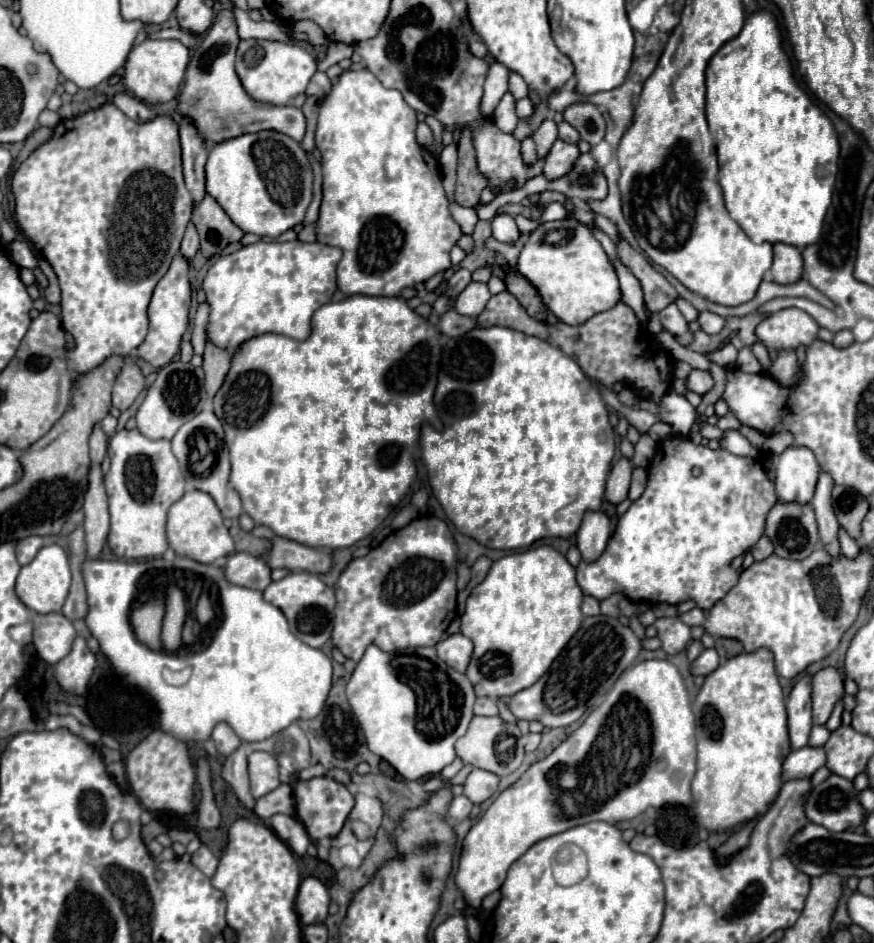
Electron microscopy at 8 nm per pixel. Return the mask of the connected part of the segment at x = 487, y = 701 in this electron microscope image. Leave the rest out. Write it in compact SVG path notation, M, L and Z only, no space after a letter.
M478 698L476 704L474 704L474 714L478 714L478 716L496 716L498 714L496 700L492 700L492 698Z

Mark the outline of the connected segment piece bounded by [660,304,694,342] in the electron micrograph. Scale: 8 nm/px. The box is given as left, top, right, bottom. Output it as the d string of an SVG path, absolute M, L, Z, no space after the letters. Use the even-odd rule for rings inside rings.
M670 304L668 308L664 308L660 312L660 322L664 326L664 330L668 330L672 336L676 336L680 342L692 342L692 332L688 328L686 318L682 316L682 312L678 310L676 304Z

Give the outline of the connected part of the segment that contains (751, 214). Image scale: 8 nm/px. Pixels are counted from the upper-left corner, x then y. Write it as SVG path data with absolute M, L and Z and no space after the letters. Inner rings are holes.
M770 12L750 14L742 32L710 58L706 68L706 120L716 134L726 210L746 236L754 244L784 242L798 248L818 242L836 180L838 136L830 118L796 82L792 62L782 48L778 22Z

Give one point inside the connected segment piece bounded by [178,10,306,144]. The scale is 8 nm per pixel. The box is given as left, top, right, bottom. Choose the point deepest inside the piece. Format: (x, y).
(212, 95)

